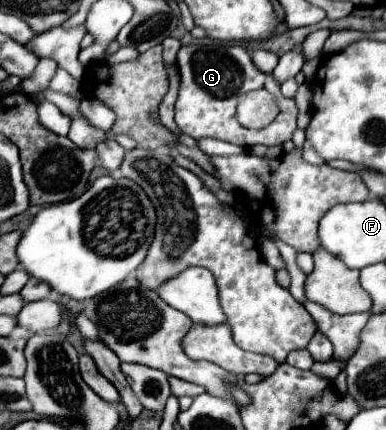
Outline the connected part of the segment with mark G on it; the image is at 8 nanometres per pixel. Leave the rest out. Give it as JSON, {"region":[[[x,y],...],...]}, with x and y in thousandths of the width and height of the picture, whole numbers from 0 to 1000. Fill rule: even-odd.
{"region":[[[528,100],[528,105],[477,105],[461,123],[461,165],[466,165],[466,221],[456,235],[456,291],[472,309],[523,323],[523,319],[560,319],[622,342],[648,337],[731,337],[756,323],[756,309],[767,305],[767,267],[772,249],[762,230],[736,230],[725,216],[720,188],[710,188],[705,174],[674,170],[642,119],[617,105],[585,105],[585,100]],[[658,207],[689,207],[715,221],[725,244],[725,267],[684,300],[637,300],[611,277],[611,244],[617,226],[658,212]]]}

